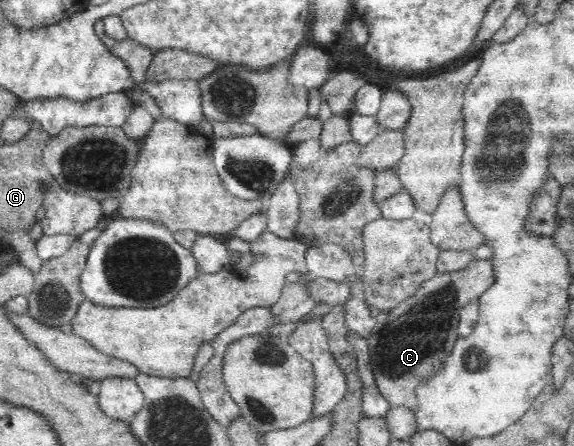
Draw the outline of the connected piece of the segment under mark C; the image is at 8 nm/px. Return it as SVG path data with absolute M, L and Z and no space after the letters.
M472 260L462 270L437 274L416 294L384 314L375 325L369 344L371 368L377 388L391 408L406 407L416 412L417 385L432 377L452 353L458 338L460 311L496 283L492 260Z

